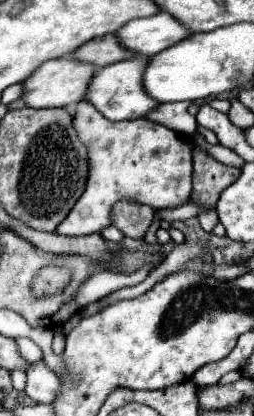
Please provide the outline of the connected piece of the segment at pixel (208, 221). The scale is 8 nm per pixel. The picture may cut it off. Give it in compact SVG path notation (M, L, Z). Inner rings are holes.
M210 209L210 211L206 211L206 213L200 213L198 215L198 219L200 219L200 225L202 225L202 229L204 231L212 231L214 229L214 225L218 223L218 217L216 217L216 213Z

